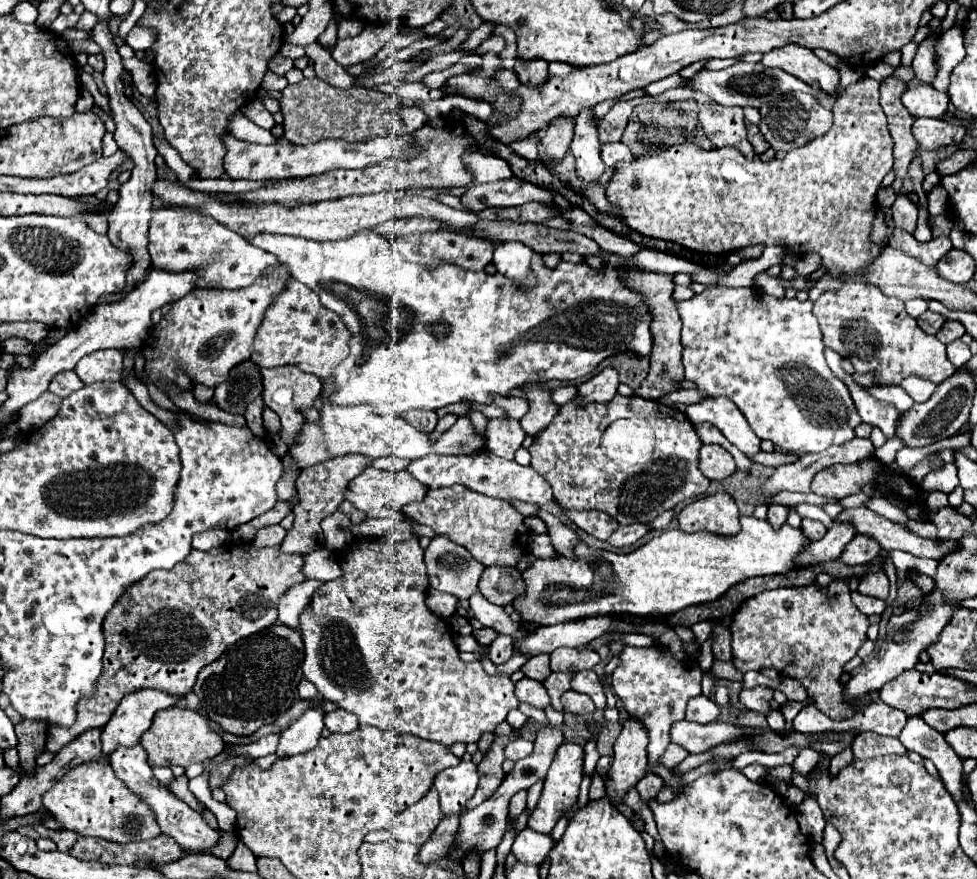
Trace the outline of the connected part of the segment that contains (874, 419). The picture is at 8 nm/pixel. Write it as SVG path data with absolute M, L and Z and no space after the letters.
M826 349L826 351L824 351L824 357L826 357L832 373L848 385L850 395L852 395L852 401L854 401L854 405L856 405L862 421L880 427L882 433L884 433L888 439L896 437L896 425L894 425L894 423L896 423L896 419L898 419L898 411L896 411L892 405L882 403L882 401L876 401L876 399L872 399L870 395L866 395L866 393L858 387L858 383L852 379L852 375L848 375L848 373L840 367L840 361L842 361L842 359L838 359L838 353L836 353L836 351Z

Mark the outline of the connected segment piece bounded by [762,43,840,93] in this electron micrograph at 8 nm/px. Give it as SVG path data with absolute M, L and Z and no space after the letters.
M788 43L788 47L776 47L776 51L764 53L762 63L766 67L778 67L802 79L804 83L828 93L832 93L840 81L838 69L826 65L810 49L796 43Z

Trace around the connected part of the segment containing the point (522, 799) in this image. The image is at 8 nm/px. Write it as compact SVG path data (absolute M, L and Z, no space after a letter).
M518 791L512 799L510 799L510 817L516 817L516 815L520 815L522 811L524 811L524 807L526 807L526 795L528 795L528 791Z

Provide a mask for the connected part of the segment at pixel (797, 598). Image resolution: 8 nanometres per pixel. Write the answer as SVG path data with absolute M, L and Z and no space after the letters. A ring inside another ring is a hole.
M836 579L828 587L816 587L804 585L804 587L780 587L772 591L762 591L750 599L746 599L738 611L734 613L734 619L730 623L732 631L732 665L746 673L750 669L776 669L780 675L788 679L800 681L800 685L808 691L814 705L828 715L834 721L850 719L858 711L844 711L840 707L840 677L844 673L844 665L858 653L862 643L868 639L868 615L862 611L856 611L856 605L850 599L850 587L844 579Z

